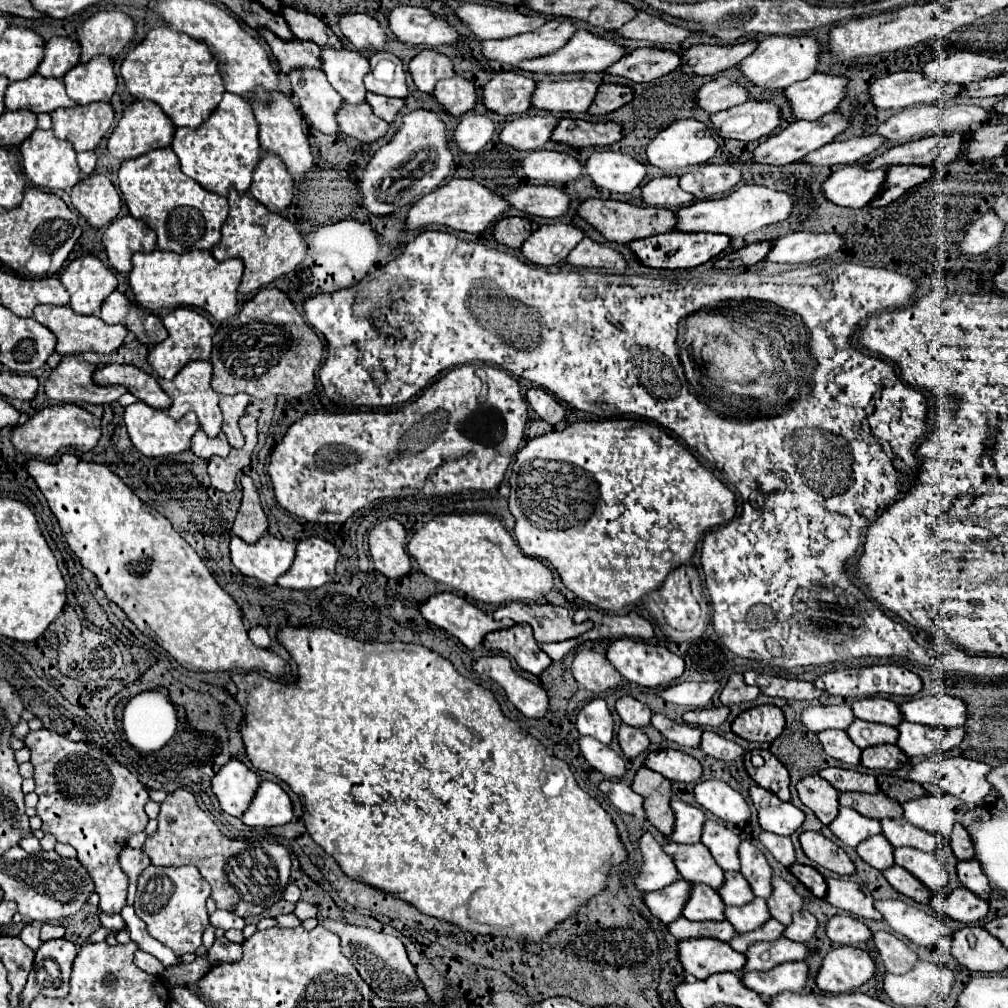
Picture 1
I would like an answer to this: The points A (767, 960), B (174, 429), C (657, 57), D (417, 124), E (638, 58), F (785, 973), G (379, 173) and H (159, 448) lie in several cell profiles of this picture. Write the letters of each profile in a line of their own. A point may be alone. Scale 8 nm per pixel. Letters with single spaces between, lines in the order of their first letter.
A
B H
C E
D G
F

